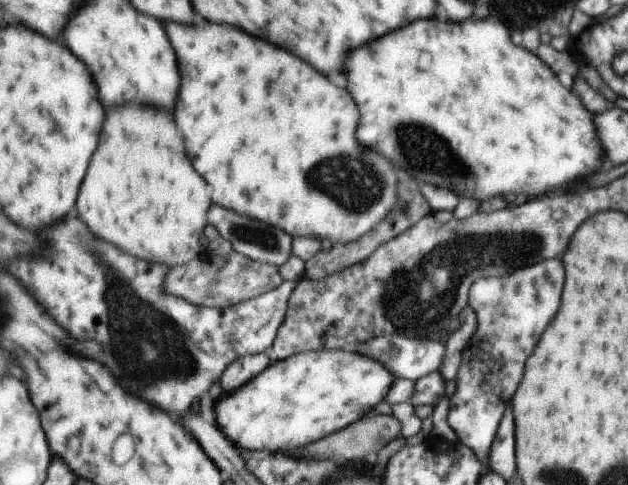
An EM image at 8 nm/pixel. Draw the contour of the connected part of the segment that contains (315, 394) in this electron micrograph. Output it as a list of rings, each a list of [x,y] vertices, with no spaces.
[[[316,347],[273,362],[248,384],[244,384],[232,394],[226,394],[216,404],[216,420],[222,430],[226,428],[228,438],[242,450],[290,452],[294,448],[312,444],[318,438],[322,440],[338,430],[344,430],[346,426],[372,414],[372,410],[385,400],[396,379],[398,378],[385,366],[357,352]]]

